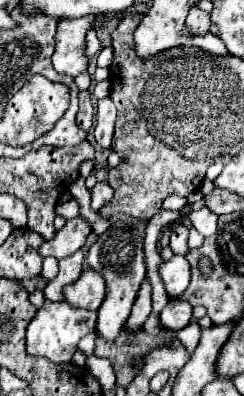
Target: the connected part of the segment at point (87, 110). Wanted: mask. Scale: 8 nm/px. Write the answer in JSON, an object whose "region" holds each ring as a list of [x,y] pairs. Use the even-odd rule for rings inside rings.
{"region":[[[80,91],[80,109],[78,109],[78,115],[76,115],[76,123],[84,131],[88,131],[92,127],[92,119],[94,119],[92,95],[88,91]]]}

